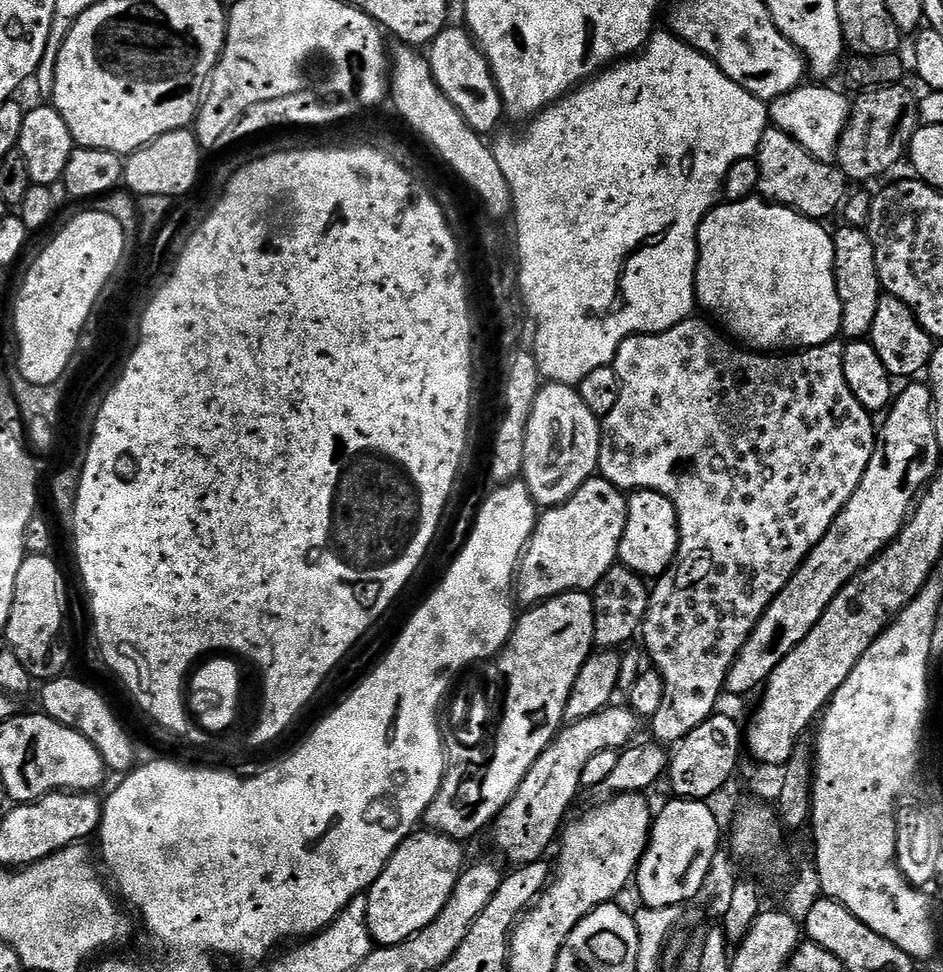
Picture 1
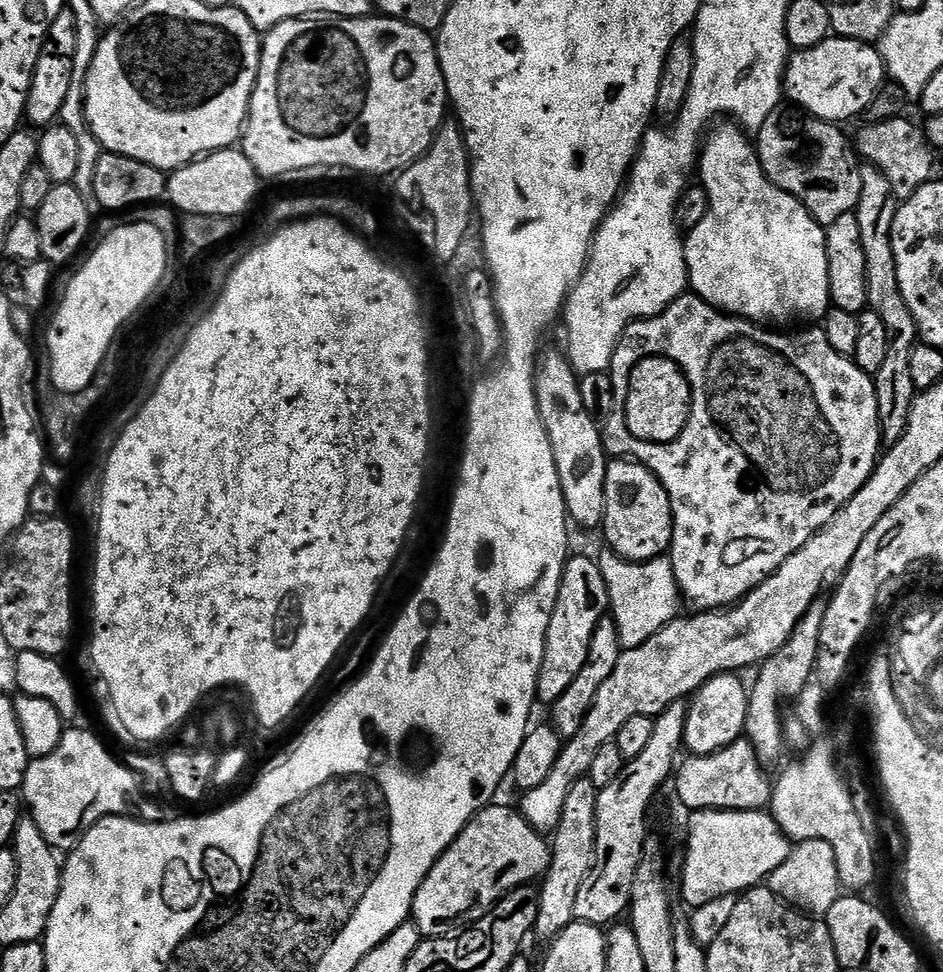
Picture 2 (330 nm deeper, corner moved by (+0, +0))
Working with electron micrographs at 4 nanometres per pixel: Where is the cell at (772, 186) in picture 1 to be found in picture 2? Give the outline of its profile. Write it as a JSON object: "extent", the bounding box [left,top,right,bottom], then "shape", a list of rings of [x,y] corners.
{"extent":[754,106,862,226],"shape":[[[781,106],[766,118],[754,140],[756,155],[770,182],[798,198],[808,213],[825,226],[842,218],[842,214],[855,212],[862,196],[862,161],[849,137],[847,140],[840,130],[795,106]]]}

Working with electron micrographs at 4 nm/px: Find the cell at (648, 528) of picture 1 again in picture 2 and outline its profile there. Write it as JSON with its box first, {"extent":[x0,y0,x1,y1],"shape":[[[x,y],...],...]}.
{"extent":[602,458,672,560],"shape":[[[612,458],[609,459],[608,469],[606,470],[606,514],[602,525],[602,533],[608,539],[607,547],[613,552],[617,552],[622,558],[627,560],[653,560],[659,556],[665,555],[672,547],[672,503],[666,494],[666,490],[662,486],[662,482],[654,473],[648,469],[645,464],[637,464],[631,458]]]}

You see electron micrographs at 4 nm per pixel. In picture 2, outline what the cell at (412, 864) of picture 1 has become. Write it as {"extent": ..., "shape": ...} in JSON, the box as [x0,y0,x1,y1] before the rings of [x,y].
{"extent":[411,802,552,938],"shape":[[[500,802],[493,803],[472,817],[471,822],[458,834],[458,838],[438,858],[430,870],[424,884],[418,890],[416,901],[412,903],[411,919],[421,933],[436,938],[448,928],[448,920],[456,920],[479,906],[480,900],[498,901],[515,888],[522,888],[539,881],[552,857],[549,841],[532,828],[519,811],[503,808]]]}

